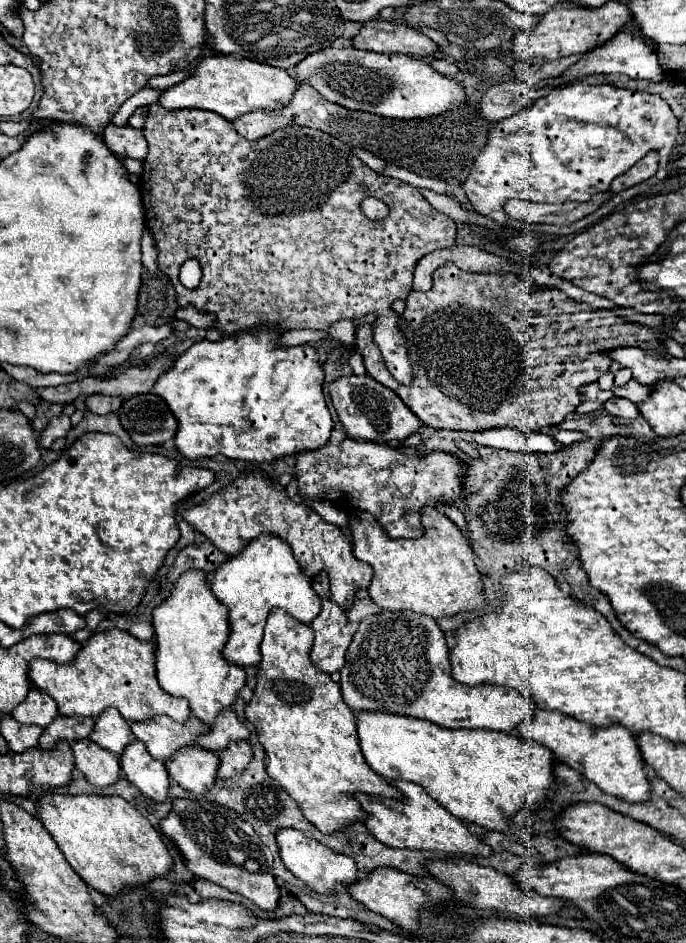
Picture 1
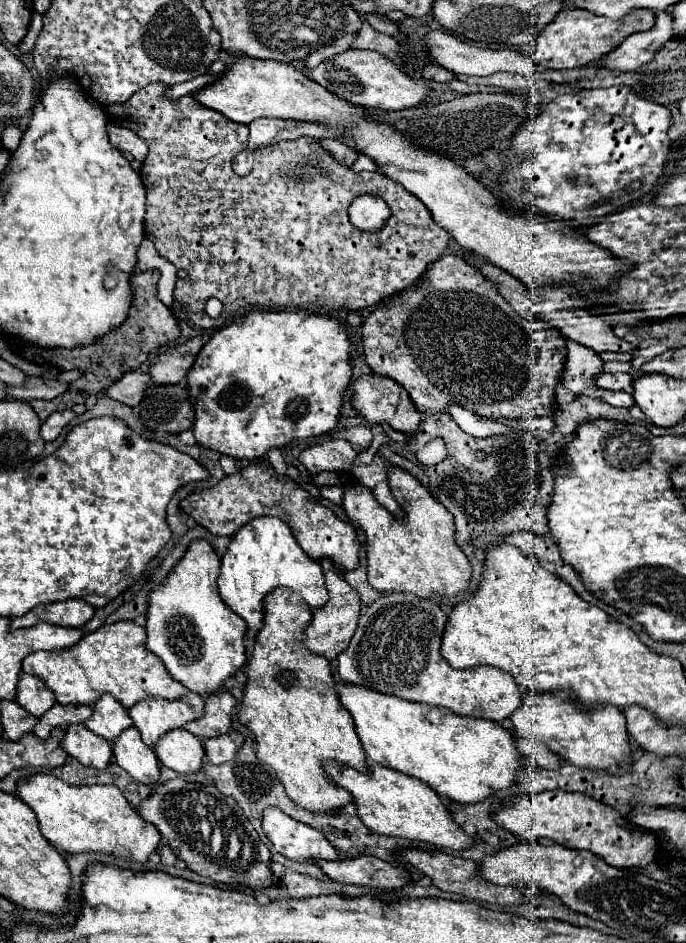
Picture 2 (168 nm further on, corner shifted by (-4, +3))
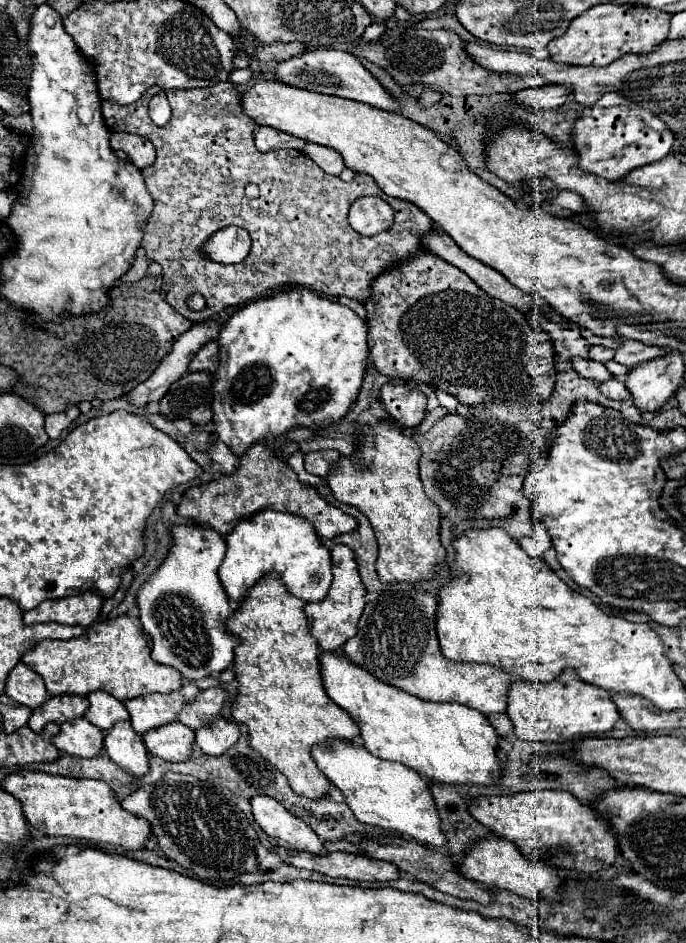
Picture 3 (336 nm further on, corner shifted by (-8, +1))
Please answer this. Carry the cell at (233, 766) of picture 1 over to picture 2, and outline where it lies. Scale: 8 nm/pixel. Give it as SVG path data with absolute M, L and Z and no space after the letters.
M231 731L229 735L207 739L203 743L203 747L205 747L209 763L223 765L223 763L231 761L235 757L235 753L239 751L239 747L243 745L243 741L245 741L245 737L239 731Z

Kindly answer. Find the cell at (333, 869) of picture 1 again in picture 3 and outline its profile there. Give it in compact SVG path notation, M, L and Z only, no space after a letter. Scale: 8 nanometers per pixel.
M257 795L249 803L257 825L271 837L273 843L287 849L309 851L317 855L325 851L323 841L317 837L317 833L299 817L291 815L279 801Z

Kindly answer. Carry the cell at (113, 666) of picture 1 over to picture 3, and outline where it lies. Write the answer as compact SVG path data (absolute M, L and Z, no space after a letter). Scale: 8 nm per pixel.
M131 615L99 621L71 641L43 641L23 653L21 661L41 675L51 695L89 695L97 689L127 701L147 693L171 693L181 687L179 671L151 659L151 637Z

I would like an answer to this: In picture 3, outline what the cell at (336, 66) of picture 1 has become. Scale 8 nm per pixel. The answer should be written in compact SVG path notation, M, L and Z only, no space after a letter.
M321 47L311 49L311 51L303 53L303 55L297 55L297 57L291 57L287 61L279 63L277 69L275 69L275 79L279 79L279 83L287 83L289 87L299 87L299 89L307 89L307 91L313 91L313 93L351 99L351 101L373 105L377 109L385 109L385 111L397 111L397 101L361 65L361 61L355 59L347 51L321 49Z

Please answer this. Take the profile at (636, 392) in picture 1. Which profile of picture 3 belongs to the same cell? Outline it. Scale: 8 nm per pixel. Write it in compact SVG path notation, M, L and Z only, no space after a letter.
M571 359L571 365L573 365L573 369L575 369L579 375L583 375L585 379L593 379L593 381L597 381L597 383L603 383L603 381L607 381L607 379L613 377L613 375L605 369L605 365L599 363L599 361L591 361L591 359Z

